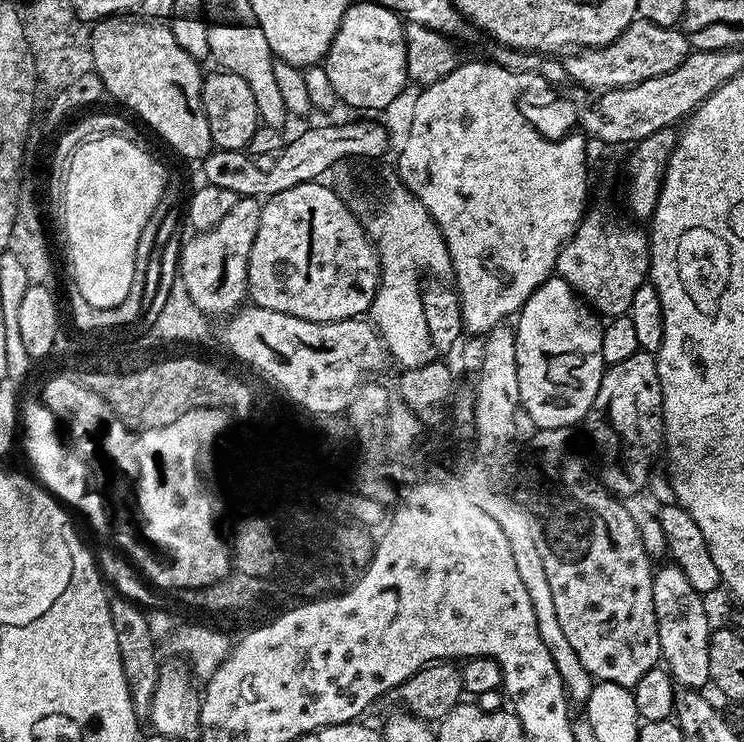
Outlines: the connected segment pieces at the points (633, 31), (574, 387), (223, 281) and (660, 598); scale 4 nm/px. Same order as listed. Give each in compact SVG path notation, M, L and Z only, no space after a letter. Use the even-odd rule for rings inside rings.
M637 18L604 48L581 48L573 51L572 56L562 68L572 75L576 84L584 88L597 88L597 93L610 91L612 88L632 87L646 79L657 78L660 74L669 74L670 70L682 66L687 58L690 45L687 36L679 27L667 28L655 25L645 19Z
M553 274L526 298L514 327L521 409L530 414L533 425L540 430L576 426L591 413L606 367L597 313L566 281Z
M245 196L237 199L234 210L230 210L230 214L226 214L226 218L222 218L222 222L218 222L218 226L214 226L205 232L196 232L189 244L187 241L186 258L180 261L178 275L186 284L186 291L190 294L194 306L205 317L227 317L245 303L248 296L248 259L250 258L250 250L254 246L254 238L258 234L261 207L261 201L255 196Z
M668 562L660 567L655 569L652 585L663 667L668 669L673 682L680 688L707 689L710 684L708 640L712 637L713 629L708 628L708 608L704 605L705 597L696 592L694 586L690 586L686 574L682 574L677 564Z

